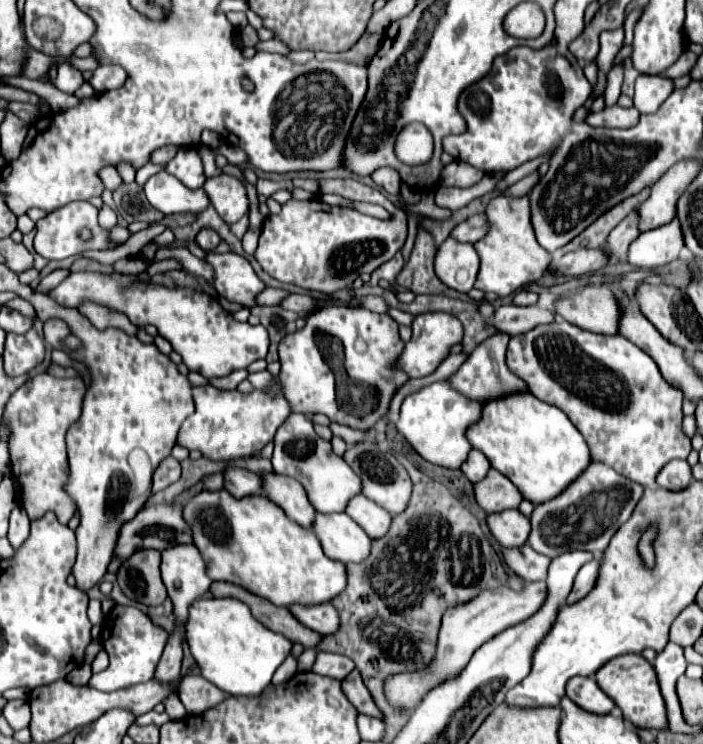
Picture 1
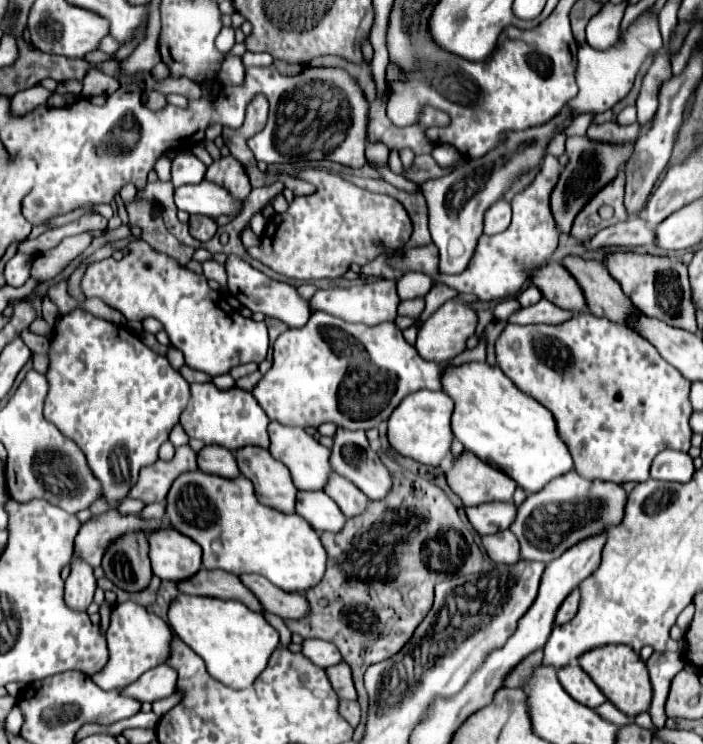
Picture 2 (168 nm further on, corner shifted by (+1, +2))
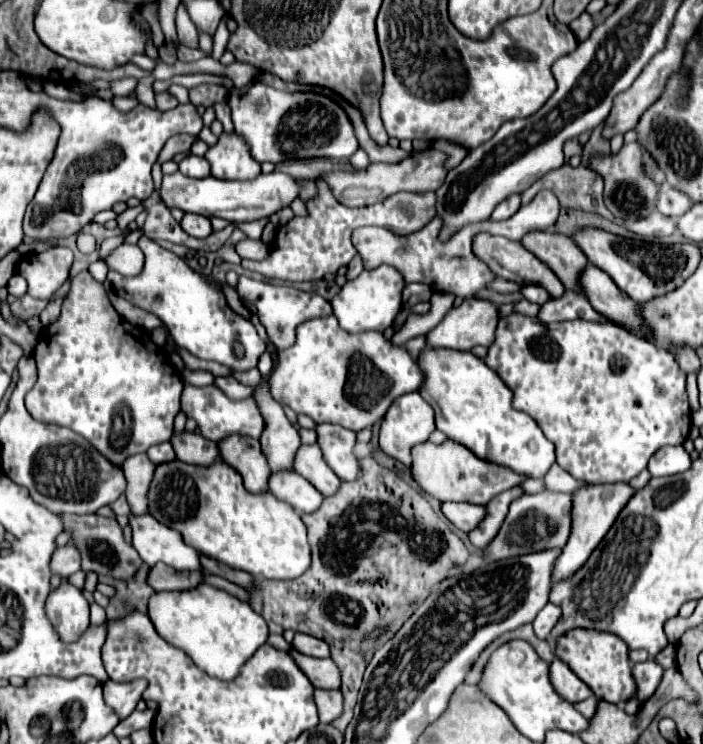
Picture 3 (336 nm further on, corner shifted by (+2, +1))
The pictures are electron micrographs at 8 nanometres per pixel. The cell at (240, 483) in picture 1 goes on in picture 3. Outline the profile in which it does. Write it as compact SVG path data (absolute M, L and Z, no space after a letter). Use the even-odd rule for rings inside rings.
M186 430L174 432L170 438L170 444L176 452L176 458L182 462L188 462L188 464L208 466L220 458L216 442L202 438L202 434L194 434L194 432L186 432Z

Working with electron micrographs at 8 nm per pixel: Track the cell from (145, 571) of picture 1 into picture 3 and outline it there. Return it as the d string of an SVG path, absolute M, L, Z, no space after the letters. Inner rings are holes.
M58 514L58 516L64 524L64 532L70 534L70 544L74 544L82 556L82 570L86 572L90 570L114 578L130 578L136 572L136 568L142 564L138 552L124 542L122 528L118 526L116 518L104 518L98 514L84 514L84 516Z

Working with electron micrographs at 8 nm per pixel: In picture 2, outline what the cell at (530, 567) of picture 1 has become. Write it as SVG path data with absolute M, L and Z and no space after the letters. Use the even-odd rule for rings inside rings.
M503 531L491 537L483 537L483 545L487 549L487 555L495 563L505 563L505 565L515 565L521 561L521 551L519 551L519 541L511 531Z

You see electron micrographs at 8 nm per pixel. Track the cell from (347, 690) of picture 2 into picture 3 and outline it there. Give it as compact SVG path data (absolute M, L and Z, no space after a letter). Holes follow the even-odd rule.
M290 648L288 654L294 658L296 666L306 674L306 678L312 682L314 688L328 688L328 690L340 688L340 674L334 662L330 662L330 658L312 658L300 654L294 648Z

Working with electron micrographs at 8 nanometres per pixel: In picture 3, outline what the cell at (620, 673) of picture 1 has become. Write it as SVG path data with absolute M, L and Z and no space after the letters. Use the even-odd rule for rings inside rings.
M574 628L558 638L556 644L556 656L570 666L570 670L588 684L588 688L596 694L596 698L606 702L626 702L636 690L634 680L630 674L630 662L628 662L628 646L610 632L600 630L586 630L586 628Z

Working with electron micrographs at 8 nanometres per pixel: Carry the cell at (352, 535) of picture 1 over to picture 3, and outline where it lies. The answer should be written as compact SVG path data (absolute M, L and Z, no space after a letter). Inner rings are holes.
M294 470L272 472L268 490L278 500L288 502L296 512L314 512L322 502L322 494Z

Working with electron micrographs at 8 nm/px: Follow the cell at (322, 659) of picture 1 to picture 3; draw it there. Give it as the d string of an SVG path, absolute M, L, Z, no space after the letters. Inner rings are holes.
M296 634L294 636L294 642L292 646L302 652L302 654L308 654L308 656L314 656L314 658L328 658L330 656L330 648L324 640L318 640L314 636L308 636L308 634Z

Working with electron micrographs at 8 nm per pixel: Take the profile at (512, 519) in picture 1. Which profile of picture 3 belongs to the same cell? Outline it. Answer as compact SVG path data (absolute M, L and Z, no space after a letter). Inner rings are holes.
M442 502L444 516L462 532L470 532L482 520L484 506L470 506L466 502Z

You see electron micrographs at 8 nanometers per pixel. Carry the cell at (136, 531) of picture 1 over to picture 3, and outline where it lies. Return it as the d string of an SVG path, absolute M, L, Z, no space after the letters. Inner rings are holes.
M66 544L58 550L54 550L52 558L50 558L50 572L58 574L60 578L68 578L70 574L80 570L80 558L78 558L78 550L74 550L74 546Z

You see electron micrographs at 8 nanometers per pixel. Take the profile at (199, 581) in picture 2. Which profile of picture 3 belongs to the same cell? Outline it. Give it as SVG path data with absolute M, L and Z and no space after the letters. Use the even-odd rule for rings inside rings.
M156 564L148 572L148 586L160 590L190 590L202 582L198 572L178 572L166 564Z

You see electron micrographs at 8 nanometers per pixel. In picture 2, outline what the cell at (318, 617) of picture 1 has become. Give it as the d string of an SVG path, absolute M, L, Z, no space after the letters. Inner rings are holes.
M243 575L241 581L253 589L269 613L275 613L281 619L305 619L311 613L311 605L303 593L283 593L279 587L255 575Z

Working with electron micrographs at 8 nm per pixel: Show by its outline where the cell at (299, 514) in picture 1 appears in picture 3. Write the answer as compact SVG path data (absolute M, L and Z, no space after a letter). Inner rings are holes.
M230 434L218 442L220 458L230 464L244 480L244 488L250 492L268 490L270 466L260 450L260 442L240 434Z

